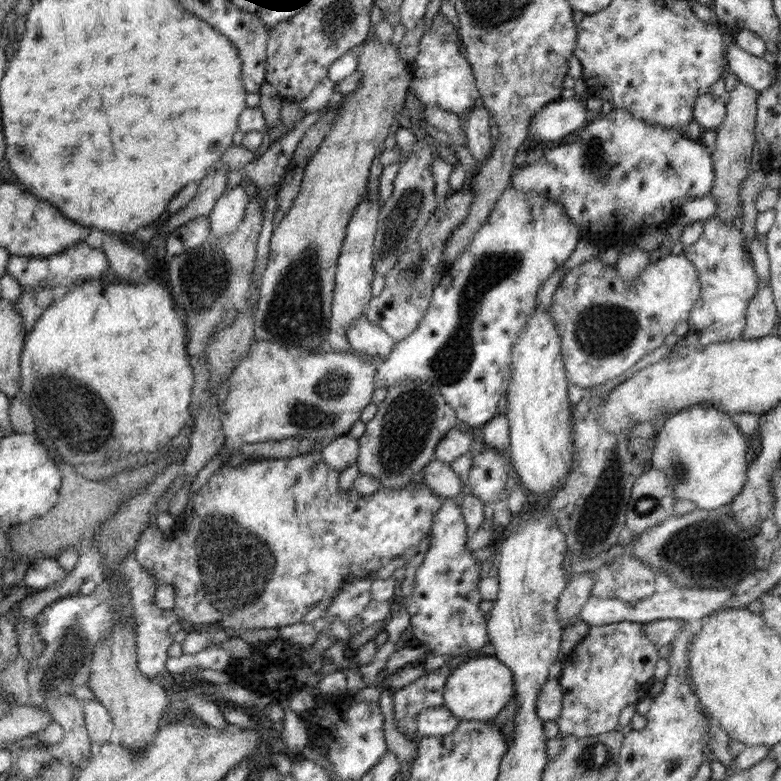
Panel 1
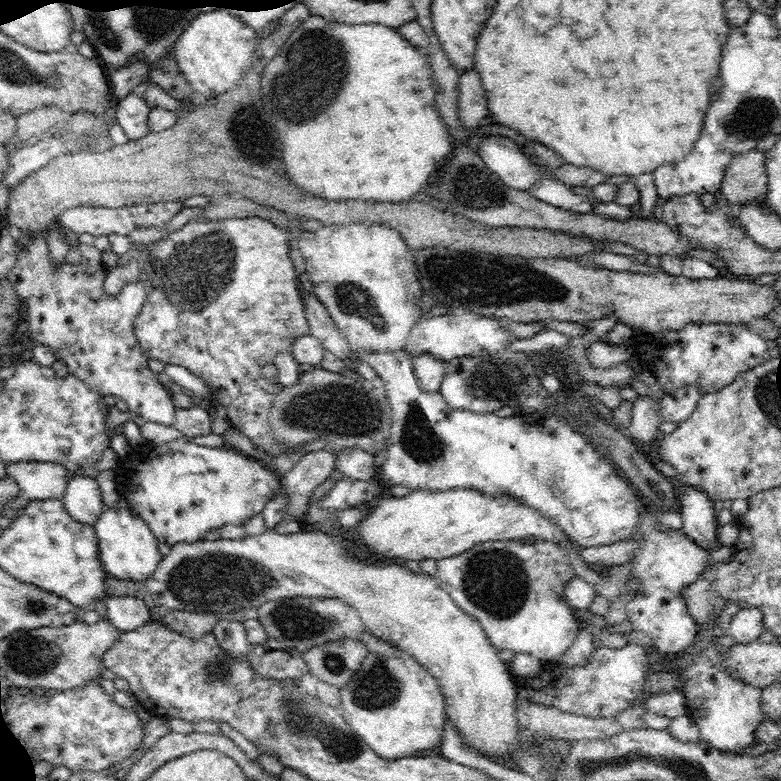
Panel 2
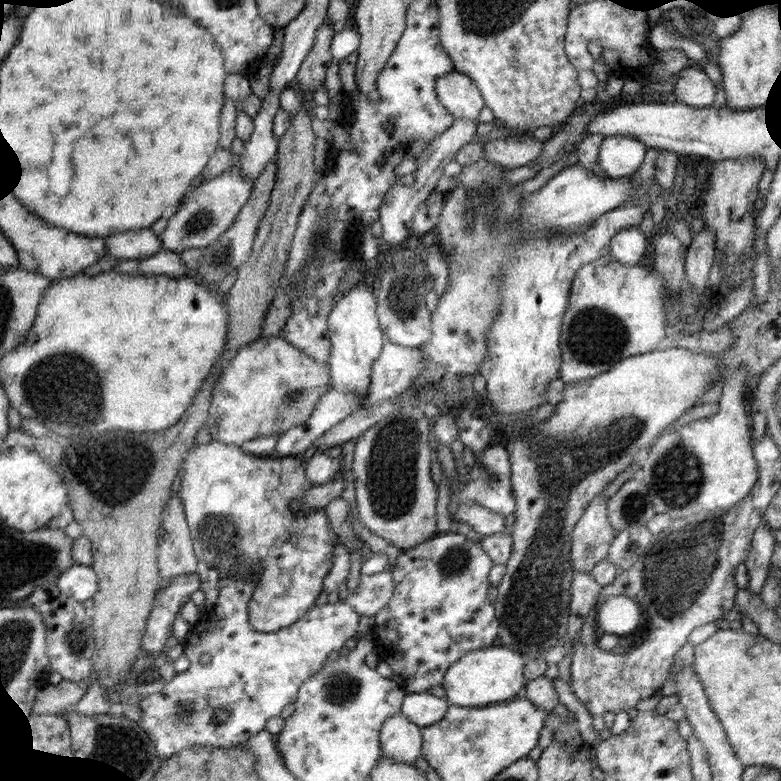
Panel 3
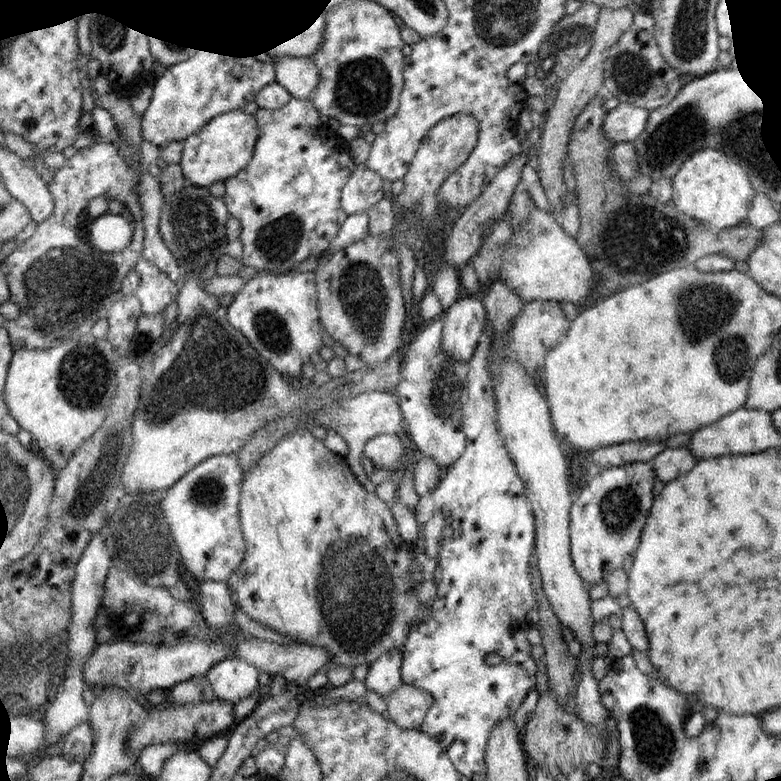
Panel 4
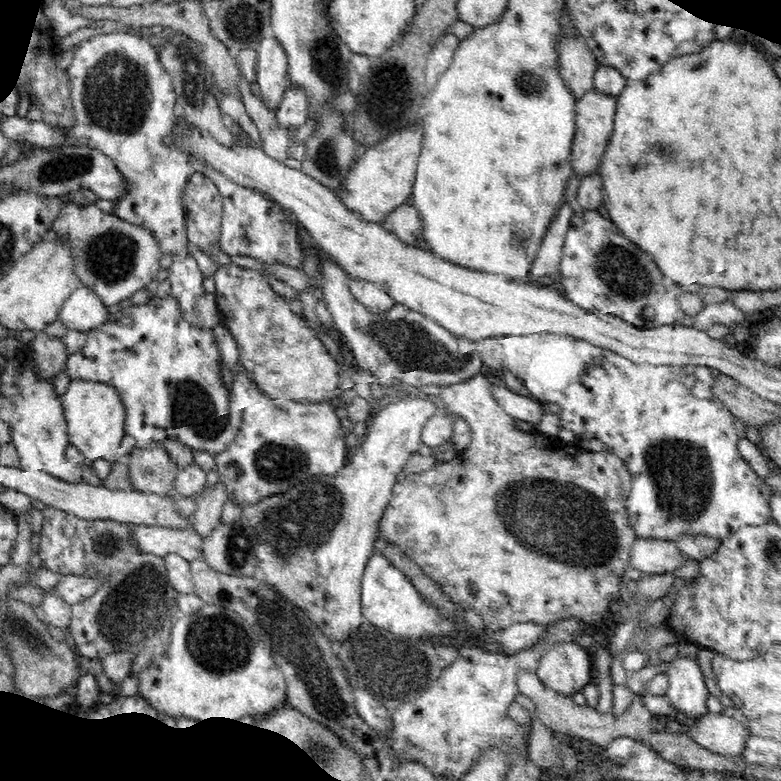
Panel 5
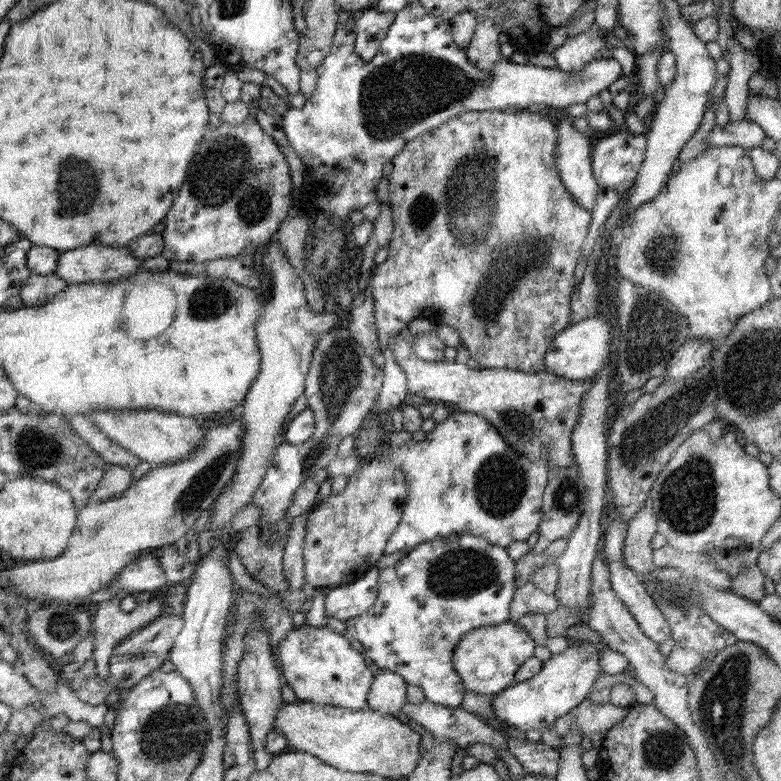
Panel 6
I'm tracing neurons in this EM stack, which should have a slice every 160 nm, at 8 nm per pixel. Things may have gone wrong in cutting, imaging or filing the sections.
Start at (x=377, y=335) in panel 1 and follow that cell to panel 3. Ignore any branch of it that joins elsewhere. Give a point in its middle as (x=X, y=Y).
(x=397, y=368)

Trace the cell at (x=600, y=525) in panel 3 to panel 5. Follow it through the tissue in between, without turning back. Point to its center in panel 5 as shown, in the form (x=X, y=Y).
(x=185, y=544)

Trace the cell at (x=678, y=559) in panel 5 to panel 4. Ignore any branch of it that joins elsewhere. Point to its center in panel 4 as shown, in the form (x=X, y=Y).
(x=383, y=675)

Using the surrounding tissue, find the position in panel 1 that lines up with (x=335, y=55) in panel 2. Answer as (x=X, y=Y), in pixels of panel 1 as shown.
(x=51, y=368)

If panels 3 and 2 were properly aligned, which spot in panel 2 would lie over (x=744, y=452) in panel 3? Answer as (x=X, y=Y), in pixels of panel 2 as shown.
(x=412, y=749)

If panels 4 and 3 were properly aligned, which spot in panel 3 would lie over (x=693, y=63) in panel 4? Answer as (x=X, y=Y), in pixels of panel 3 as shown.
(x=11, y=625)

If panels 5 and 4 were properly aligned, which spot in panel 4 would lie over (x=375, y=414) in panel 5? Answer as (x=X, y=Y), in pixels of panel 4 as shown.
(x=357, y=385)

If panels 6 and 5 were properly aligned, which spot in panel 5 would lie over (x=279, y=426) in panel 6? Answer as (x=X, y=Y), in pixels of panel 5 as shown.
(x=380, y=276)

